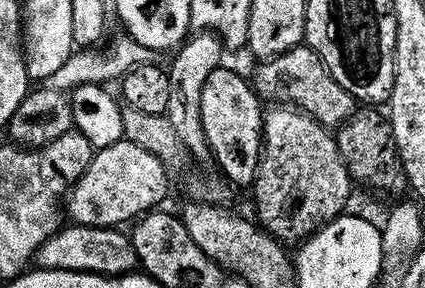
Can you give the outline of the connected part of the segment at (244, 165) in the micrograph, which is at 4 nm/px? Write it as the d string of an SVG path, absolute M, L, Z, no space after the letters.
M226 66L212 69L208 81L204 81L204 93L200 93L200 121L204 125L204 137L210 146L213 162L218 162L217 170L231 184L239 183L249 188L258 173L258 160L262 158L264 103L247 76L245 79Z

